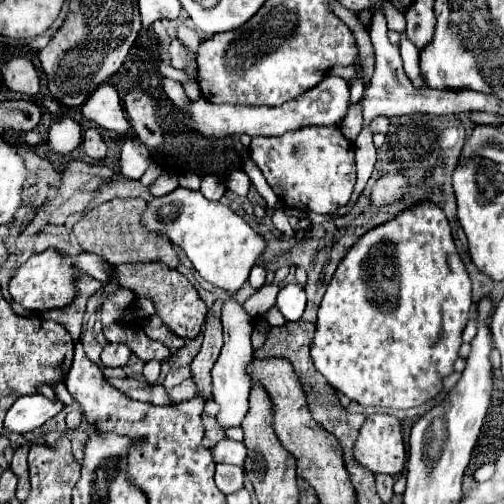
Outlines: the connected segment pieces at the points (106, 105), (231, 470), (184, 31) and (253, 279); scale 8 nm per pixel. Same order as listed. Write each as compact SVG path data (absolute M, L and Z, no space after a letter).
M102 83L81 107L82 115L88 120L108 131L126 133L130 121L122 109L120 97L110 83Z
M216 465L216 487L224 493L236 493L244 487L244 469L236 465Z
M180 27L178 29L178 39L188 47L188 49L192 49L192 51L196 51L198 49L198 45L200 45L200 37L198 37L198 33L196 31L192 31L192 29L188 29L188 27Z
M256 265L256 267L250 271L248 281L250 281L250 285L252 285L254 289L260 289L260 287L264 285L264 281L266 281L266 269L264 269L262 265Z

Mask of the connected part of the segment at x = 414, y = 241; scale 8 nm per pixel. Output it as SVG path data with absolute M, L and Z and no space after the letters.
M420 201L404 211L400 211L394 219L372 227L368 233L364 233L350 249L348 253L342 257L326 293L324 299L320 303L318 309L318 323L316 323L316 335L314 335L314 343L312 343L312 359L316 363L316 369L326 377L326 381L342 391L348 399L368 407L368 405L380 405L380 407L394 407L394 409L410 409L410 407L418 407L424 401L440 395L442 385L440 381L450 375L454 369L454 361L458 359L458 349L462 345L462 331L466 327L466 321L470 317L470 307L472 307L472 289L470 289L470 277L466 273L466 267L456 251L454 239L452 239L452 229L450 229L450 221L446 219L444 211L434 205L432 201Z

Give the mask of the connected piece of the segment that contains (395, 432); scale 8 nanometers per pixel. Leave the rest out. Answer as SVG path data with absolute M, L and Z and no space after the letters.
M386 413L368 415L356 439L354 457L372 473L402 473L406 449L400 421Z

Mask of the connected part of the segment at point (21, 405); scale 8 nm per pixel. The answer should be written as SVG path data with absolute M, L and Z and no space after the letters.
M30 395L20 397L6 413L4 429L8 433L28 433L44 425L50 417L60 413L64 409L64 403L60 399L50 401L44 395Z

